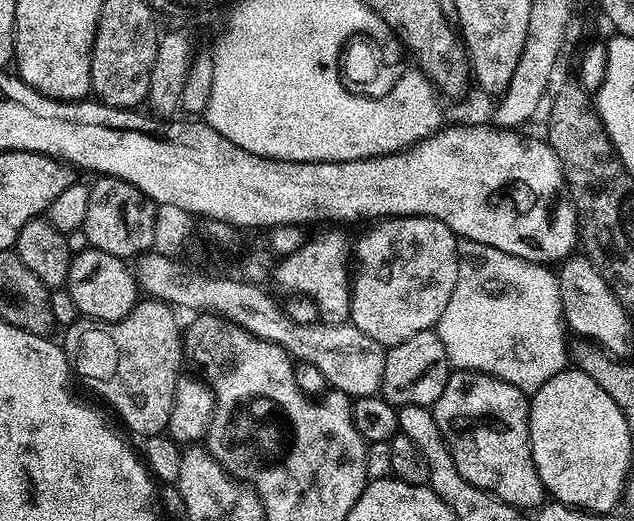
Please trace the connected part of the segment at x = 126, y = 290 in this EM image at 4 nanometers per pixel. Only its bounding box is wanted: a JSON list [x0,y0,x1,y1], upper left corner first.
[65,250,141,323]

